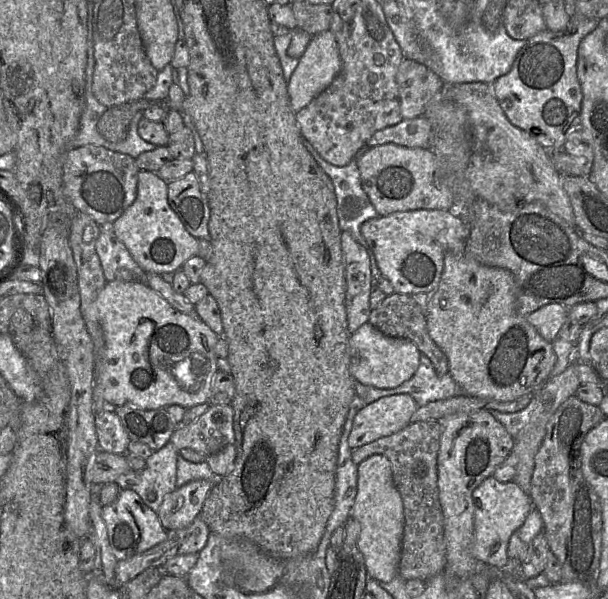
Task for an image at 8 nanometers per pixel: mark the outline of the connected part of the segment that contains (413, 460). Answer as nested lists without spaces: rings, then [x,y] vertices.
[[[438,421],[409,423],[405,428],[371,443],[352,449],[351,458],[357,465],[373,454],[382,454],[390,462],[394,486],[403,503],[404,529],[401,543],[398,575],[406,581],[419,579],[427,581],[443,572],[446,565],[446,545],[444,541],[444,521],[437,487],[437,455],[442,427]]]

